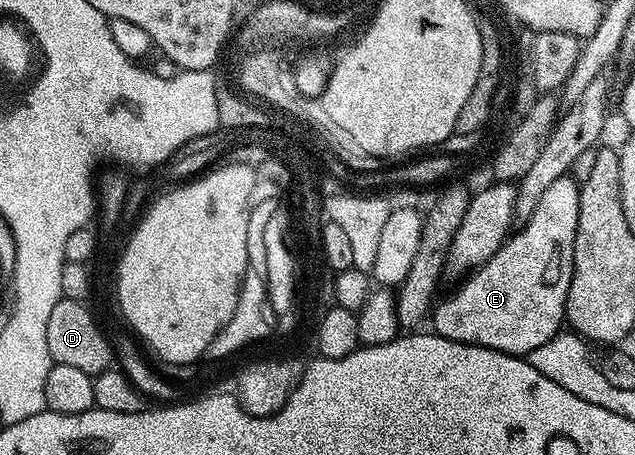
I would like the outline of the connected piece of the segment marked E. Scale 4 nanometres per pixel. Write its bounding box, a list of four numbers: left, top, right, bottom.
[430,175,580,358]

